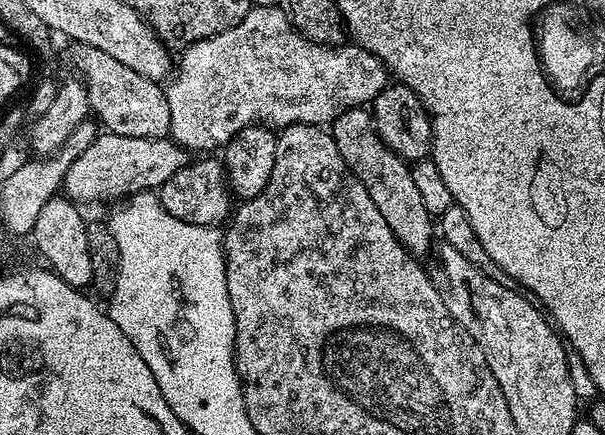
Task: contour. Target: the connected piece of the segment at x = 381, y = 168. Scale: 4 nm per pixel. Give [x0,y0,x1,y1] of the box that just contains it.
[329,107,437,258]

